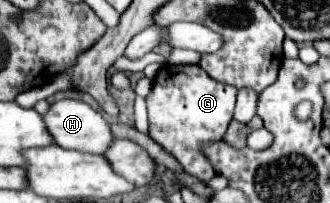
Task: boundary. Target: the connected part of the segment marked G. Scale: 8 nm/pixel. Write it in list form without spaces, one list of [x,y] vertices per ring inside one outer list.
[[[166,65],[158,71],[154,87],[146,97],[150,137],[168,149],[184,167],[184,171],[196,179],[214,177],[214,169],[200,153],[202,143],[218,141],[224,137],[228,123],[234,115],[236,87],[212,79],[198,65]]]

